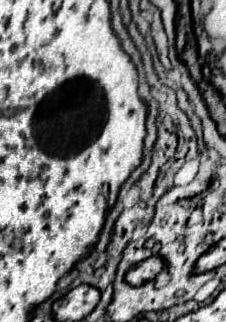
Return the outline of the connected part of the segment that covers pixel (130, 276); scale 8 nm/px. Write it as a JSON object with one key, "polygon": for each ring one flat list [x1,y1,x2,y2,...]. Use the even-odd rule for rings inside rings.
{"polygon":[[151,256,151,258,135,264,135,266,127,272,125,280,127,280,131,286,141,286,141,284,145,284,145,282,149,282,149,280,155,280,163,268,165,268,163,258,153,258,153,256]]}

